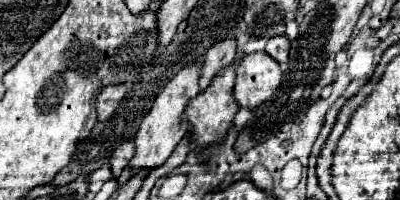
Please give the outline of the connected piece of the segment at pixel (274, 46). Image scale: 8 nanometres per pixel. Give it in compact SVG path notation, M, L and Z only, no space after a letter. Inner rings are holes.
M275 36L267 42L265 46L265 52L275 58L279 64L285 64L287 62L287 56L289 56L289 40L287 36Z

